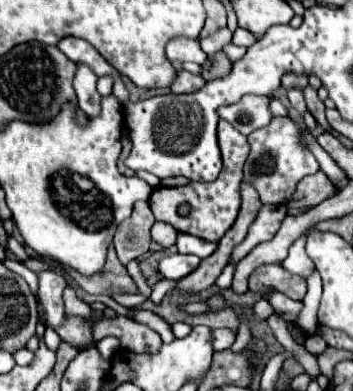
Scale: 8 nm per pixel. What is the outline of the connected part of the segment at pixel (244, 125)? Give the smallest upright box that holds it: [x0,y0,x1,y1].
[218,95,272,135]

